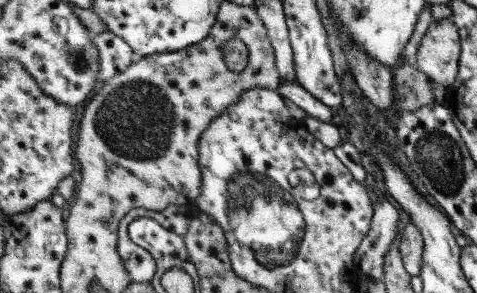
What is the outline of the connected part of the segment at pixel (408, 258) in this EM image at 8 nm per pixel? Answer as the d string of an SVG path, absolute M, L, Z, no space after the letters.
M409 223L399 237L399 250L404 258L406 269L412 276L420 276L424 268L425 238L415 224Z

